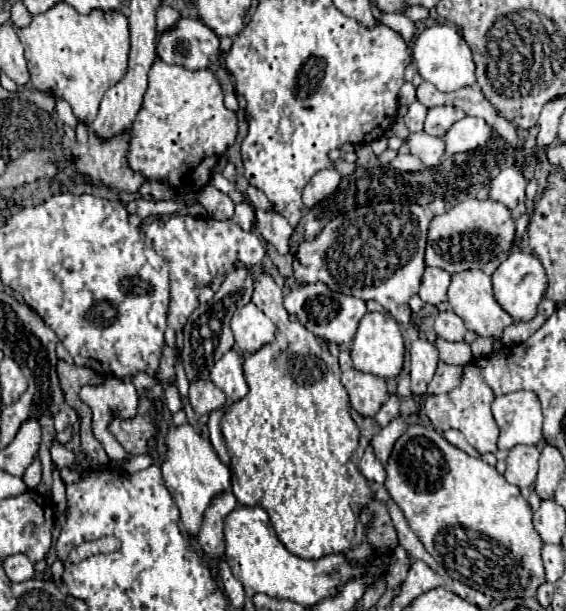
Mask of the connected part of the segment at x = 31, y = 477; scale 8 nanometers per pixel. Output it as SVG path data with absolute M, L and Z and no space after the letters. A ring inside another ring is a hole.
M36 458L36 460L30 464L30 468L24 472L22 480L26 482L28 488L36 488L36 486L40 484L40 474L42 474L42 468L40 468L40 460Z

